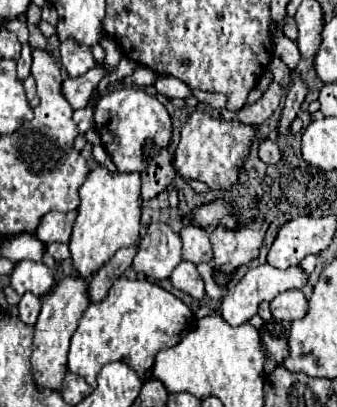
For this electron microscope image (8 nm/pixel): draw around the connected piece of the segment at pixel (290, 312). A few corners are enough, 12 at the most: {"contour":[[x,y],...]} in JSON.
{"contour":[[283,291],[271,301],[279,321],[301,319],[309,309],[303,291]]}

